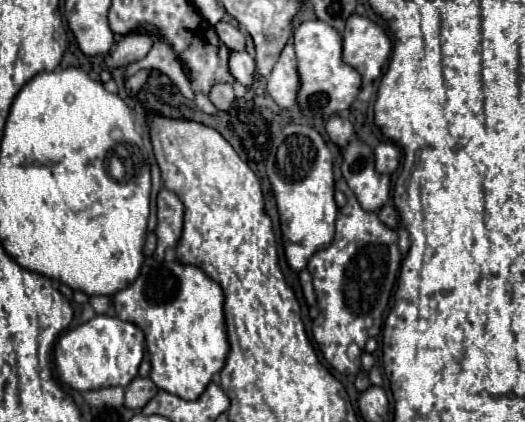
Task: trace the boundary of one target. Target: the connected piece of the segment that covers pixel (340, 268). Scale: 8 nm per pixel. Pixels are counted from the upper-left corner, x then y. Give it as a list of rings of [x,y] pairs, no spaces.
[[[344,178],[336,182],[336,188],[348,198],[348,204],[336,218],[336,236],[330,246],[318,250],[308,262],[308,272],[314,278],[320,310],[318,318],[312,322],[312,334],[326,362],[334,370],[340,374],[356,374],[360,370],[360,360],[350,360],[346,348],[352,342],[364,348],[368,338],[378,336],[382,328],[382,314],[390,304],[396,284],[402,254],[398,248],[396,230],[382,224],[376,212],[362,210]]]

